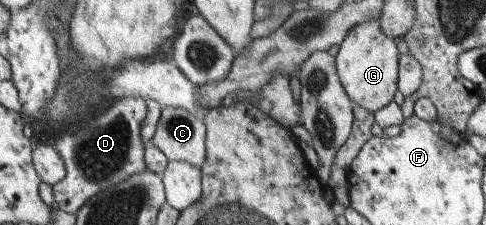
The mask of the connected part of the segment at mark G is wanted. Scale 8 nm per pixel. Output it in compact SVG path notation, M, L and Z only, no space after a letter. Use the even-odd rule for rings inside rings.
M377 19L362 21L356 25L339 46L337 55L337 70L346 88L350 99L362 109L374 113L381 110L392 101L392 95L396 93L396 59L398 49L394 41L386 36Z

